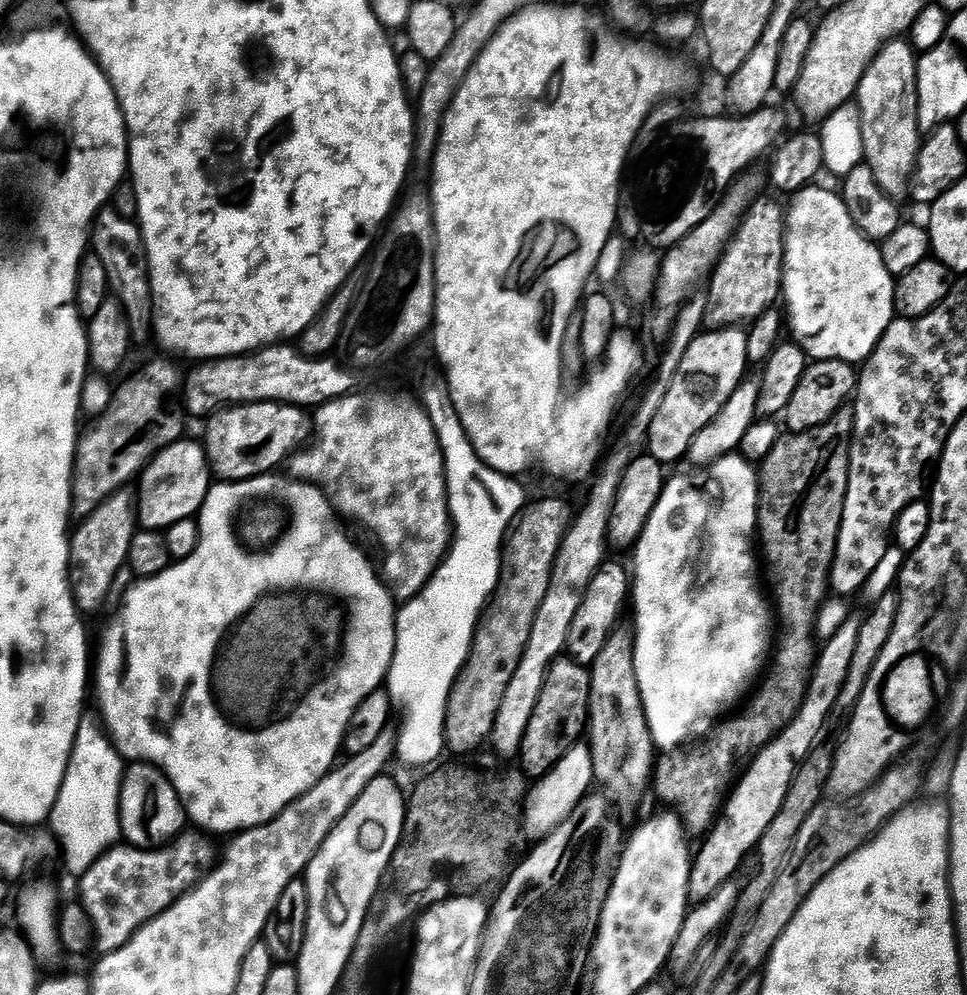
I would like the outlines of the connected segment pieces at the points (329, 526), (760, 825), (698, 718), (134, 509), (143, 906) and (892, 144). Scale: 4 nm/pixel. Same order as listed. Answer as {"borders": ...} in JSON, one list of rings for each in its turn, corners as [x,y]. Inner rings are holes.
{"borders":[[[[280,475],[213,483],[198,513],[200,541],[194,554],[173,563],[162,574],[135,581],[136,585],[124,598],[120,617],[106,636],[100,654],[100,669],[94,672],[95,687],[96,684],[100,687],[102,723],[112,737],[116,751],[125,761],[153,764],[159,768],[174,786],[185,817],[191,823],[193,820],[197,829],[208,834],[217,832],[224,837],[270,823],[332,771],[337,763],[336,755],[341,755],[344,735],[350,718],[354,718],[354,710],[358,710],[370,694],[381,691],[396,649],[398,604],[393,589],[382,579],[377,565],[376,568],[372,565],[371,558],[340,529],[342,520],[329,493],[315,483],[299,478],[287,480]],[[272,532],[280,532],[273,544]]],[[[859,615],[842,621],[840,629],[825,642],[824,649],[821,652],[819,649],[811,667],[808,689],[798,714],[794,714],[792,721],[751,757],[752,765],[737,784],[736,790],[734,786],[727,797],[708,845],[701,852],[695,853],[688,883],[688,894],[693,901],[710,899],[726,881],[737,875],[736,871],[743,866],[744,859],[751,852],[753,855],[757,851],[762,834],[766,834],[770,822],[774,822],[778,810],[782,810],[782,802],[786,802],[786,794],[790,794],[790,786],[794,782],[796,771],[804,765],[808,755],[823,737],[820,735],[823,734],[824,727],[832,720],[832,711],[838,702],[838,694],[842,694],[842,686],[846,686],[846,674],[850,674],[850,658],[854,658],[854,646],[858,646],[861,621]]],[[[733,454],[718,458],[707,466],[693,467],[691,469],[693,472],[680,472],[673,480],[671,477],[665,483],[662,494],[642,530],[639,540],[634,545],[634,553],[636,552],[636,572],[634,568],[634,604],[636,600],[634,647],[636,657],[634,658],[634,670],[638,678],[638,690],[644,703],[644,713],[652,735],[653,745],[659,751],[661,748],[664,754],[675,753],[672,752],[675,748],[680,748],[683,744],[688,744],[691,740],[706,735],[708,731],[711,733],[729,715],[727,712],[731,710],[732,704],[738,703],[740,699],[743,701],[749,695],[750,689],[757,683],[758,677],[765,671],[770,660],[770,649],[774,644],[774,612],[770,607],[769,597],[767,600],[763,590],[756,588],[756,554],[758,558],[762,480],[757,469],[755,472],[752,468],[755,468],[753,461],[743,455]]],[[[125,486],[106,498],[98,507],[79,521],[80,529],[71,533],[70,579],[72,596],[81,613],[96,612],[108,600],[120,571],[125,571],[130,554],[130,542],[138,531],[138,496]]],[[[188,830],[161,850],[117,846],[98,858],[86,875],[79,877],[78,900],[88,914],[94,933],[94,948],[100,954],[117,952],[126,946],[143,924],[158,918],[172,903],[200,883],[212,856],[207,839],[209,837],[199,831]]],[[[900,38],[889,41],[869,63],[859,86],[857,86],[854,97],[855,103],[860,109],[864,163],[868,165],[868,169],[874,174],[878,186],[882,186],[885,194],[893,198],[909,195],[912,173],[916,170],[916,160],[920,156],[922,129],[918,118],[917,63],[918,56],[911,43]]]]}

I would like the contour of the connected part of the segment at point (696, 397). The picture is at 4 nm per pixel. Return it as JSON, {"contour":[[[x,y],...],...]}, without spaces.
{"contour":[[[740,326],[704,330],[694,338],[690,350],[686,350],[682,366],[678,366],[678,374],[666,392],[657,417],[650,424],[647,455],[665,466],[687,457],[696,435],[706,430],[714,418],[718,418],[730,394],[734,394],[734,390],[745,380],[747,372],[744,371],[750,368],[746,354],[747,341],[748,333]]]}

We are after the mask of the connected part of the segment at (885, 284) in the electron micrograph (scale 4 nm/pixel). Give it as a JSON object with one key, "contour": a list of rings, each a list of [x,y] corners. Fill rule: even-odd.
{"contour":[[[809,186],[803,188],[802,191],[795,193],[791,197],[792,205],[786,208],[786,231],[784,233],[784,286],[782,289],[783,303],[788,303],[788,316],[786,312],[786,324],[792,328],[791,339],[804,349],[805,356],[809,361],[817,360],[841,360],[853,366],[860,366],[867,362],[876,352],[881,338],[886,334],[886,330],[891,326],[896,316],[896,280],[890,274],[890,270],[886,270],[886,262],[882,262],[882,254],[879,247],[867,236],[863,236],[858,230],[858,226],[854,222],[854,218],[850,218],[850,210],[844,204],[843,195],[831,192],[828,188],[816,188],[817,186]]]}

